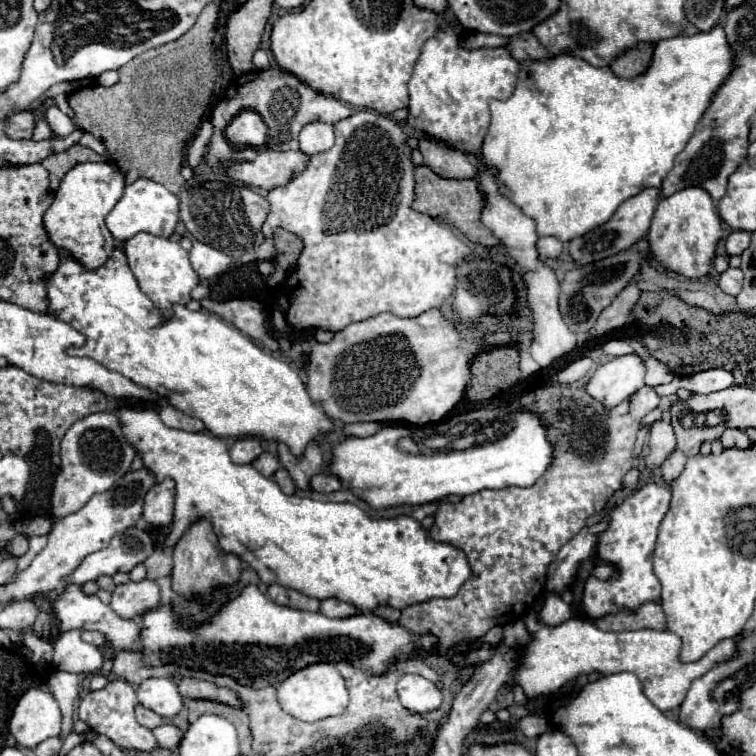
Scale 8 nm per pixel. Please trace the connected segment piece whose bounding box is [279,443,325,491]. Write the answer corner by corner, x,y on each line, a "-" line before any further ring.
279,443
279,461
293,477
293,483
303,491
309,491
311,489
311,485
309,485
311,477
319,475
325,469
323,455
321,455
321,449
317,443
311,443
303,457
291,455
291,451
283,443

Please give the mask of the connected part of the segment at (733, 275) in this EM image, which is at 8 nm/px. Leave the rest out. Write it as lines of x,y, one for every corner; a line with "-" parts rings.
727,269
725,273
721,273
719,279
719,287
727,293
727,295
737,295
741,291
743,285
743,271
741,269

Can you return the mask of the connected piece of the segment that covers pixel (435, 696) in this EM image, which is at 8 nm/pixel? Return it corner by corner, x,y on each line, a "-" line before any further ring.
403,673
397,683
397,695
405,709
413,713
435,711
441,705
441,691
421,675

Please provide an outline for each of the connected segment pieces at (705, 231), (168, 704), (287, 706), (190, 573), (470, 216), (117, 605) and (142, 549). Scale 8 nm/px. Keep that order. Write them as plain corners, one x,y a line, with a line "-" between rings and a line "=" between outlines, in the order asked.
687,187
659,201
647,233
647,243
651,257
663,269
685,275
689,279
701,279
711,269
721,235
721,219
715,213
715,203
707,191
701,187
=
147,679
137,687
139,701
161,715
163,719
173,719
183,709
183,697
171,679
=
317,663
317,665
305,667
303,671
297,671
295,675
291,675
291,679
285,679
277,687
277,701
287,715
311,723
311,721
321,721
325,717
341,715
349,703
349,695
347,695
345,679
339,675
335,665
=
199,519
191,523
191,527
185,531
185,535
179,539
175,551
173,551
173,591
181,595
203,595
205,601
209,601
211,591
215,585
233,585
239,579
241,571
241,559
233,553
225,553
219,547
217,535
213,531
213,525
207,519
=
419,165
415,167
415,201
411,209
437,219
445,219
447,223
455,225
463,235
467,235
469,241
481,243
485,247
499,245
499,239
495,239
493,233
479,221
483,209
483,195
479,193
475,179
443,179
427,165
=
145,579
139,583
129,581
125,585
117,585
113,591
111,607
117,615
125,619
133,619
135,615
141,615
147,609
157,607
159,601
161,601
159,585
151,579
=
129,527
121,533
117,533
109,547
99,549
83,559
83,563
75,569
75,575
71,573
65,583
87,583
89,579
95,581
99,575
115,575
119,571
129,573
135,565
143,563
151,553
155,551
153,539
147,531
141,531
137,527

